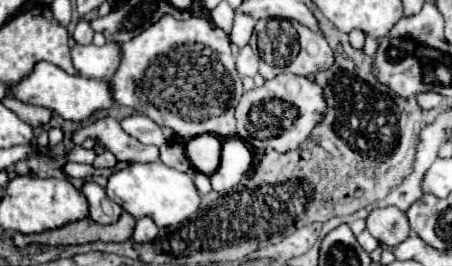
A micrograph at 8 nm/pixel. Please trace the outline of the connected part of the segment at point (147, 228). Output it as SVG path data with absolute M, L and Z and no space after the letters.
M140 218L140 220L136 222L136 228L134 228L132 238L134 238L134 242L150 242L150 240L156 238L156 234L158 234L158 228L156 228L154 220L150 220L150 218Z

